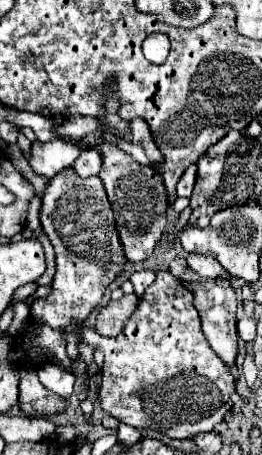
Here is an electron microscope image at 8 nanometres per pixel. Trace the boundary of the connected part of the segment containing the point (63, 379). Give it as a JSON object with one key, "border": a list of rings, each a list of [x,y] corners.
{"border":[[[44,364],[44,366],[38,368],[38,378],[48,390],[56,392],[58,396],[62,396],[62,398],[72,396],[74,376],[68,370],[64,370],[64,368],[56,366],[56,364]]]}

